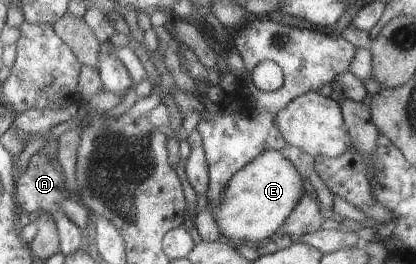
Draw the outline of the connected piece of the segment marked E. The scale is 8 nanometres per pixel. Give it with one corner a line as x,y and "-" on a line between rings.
264,151
230,177
214,220
226,241
253,246
258,240
268,241
304,194
301,176
292,163
280,151

